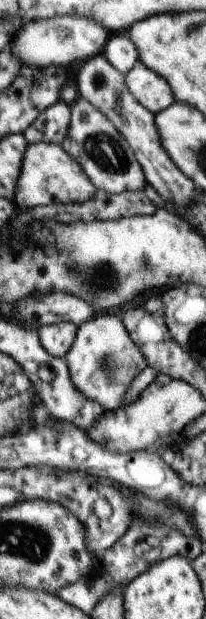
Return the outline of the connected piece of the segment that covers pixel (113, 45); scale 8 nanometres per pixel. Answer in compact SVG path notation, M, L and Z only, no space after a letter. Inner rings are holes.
M115 33L108 37L105 43L103 54L107 60L124 76L131 72L131 68L138 61L137 50L135 44L131 42L129 36L123 33Z

